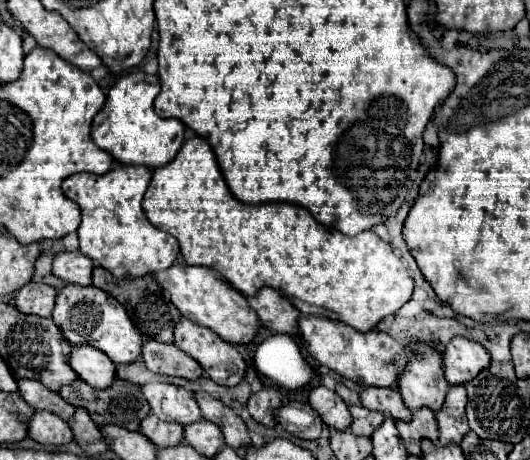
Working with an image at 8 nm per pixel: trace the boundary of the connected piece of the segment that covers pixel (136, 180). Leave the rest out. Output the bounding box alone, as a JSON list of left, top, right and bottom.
[62,166,180,278]

